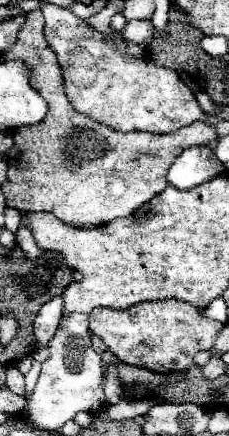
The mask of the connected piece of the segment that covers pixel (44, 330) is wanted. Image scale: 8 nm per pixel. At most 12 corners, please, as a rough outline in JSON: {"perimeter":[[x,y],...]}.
{"perimeter":[[54,297],[34,321],[38,347],[46,347],[64,309]]}

